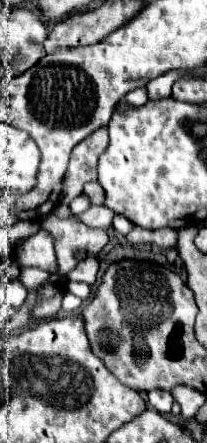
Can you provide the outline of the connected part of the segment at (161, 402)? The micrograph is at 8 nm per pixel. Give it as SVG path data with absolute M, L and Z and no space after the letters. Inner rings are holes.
M152 390L152 392L148 392L148 402L160 414L168 414L170 408L172 408L172 396L166 390Z

